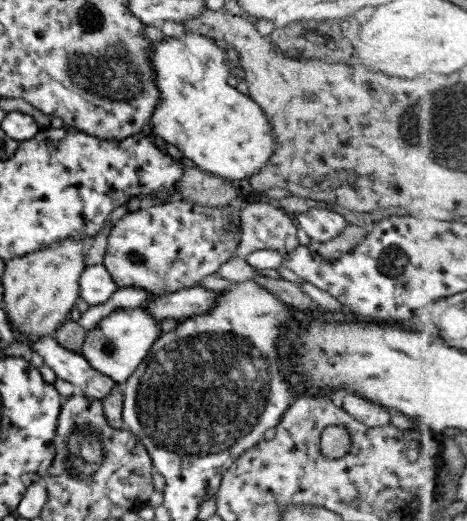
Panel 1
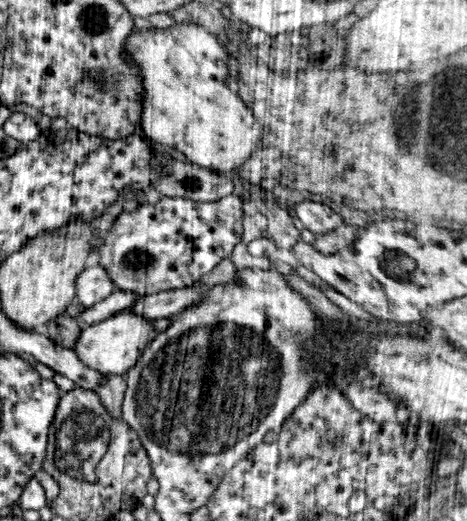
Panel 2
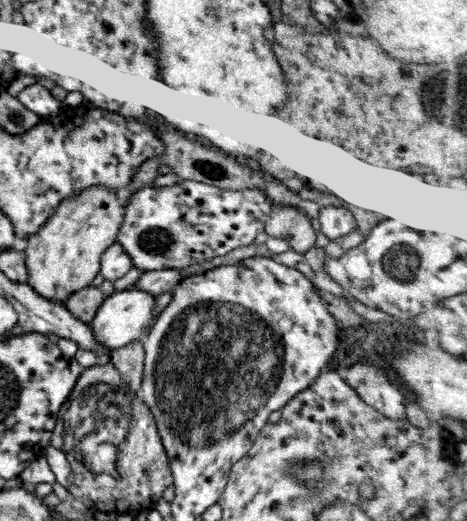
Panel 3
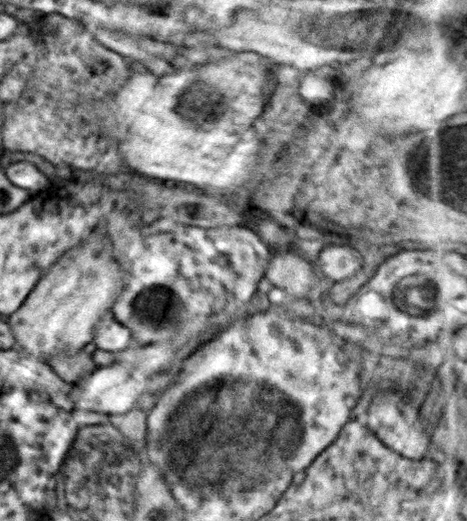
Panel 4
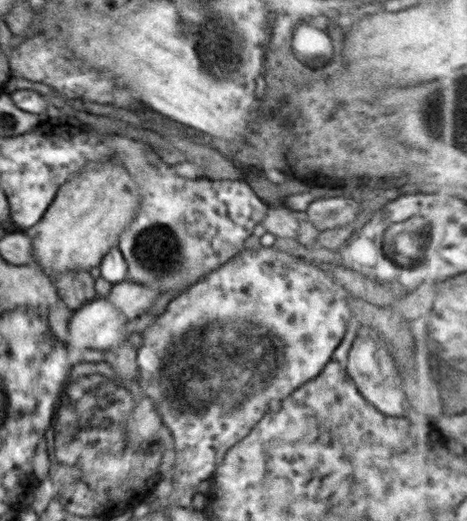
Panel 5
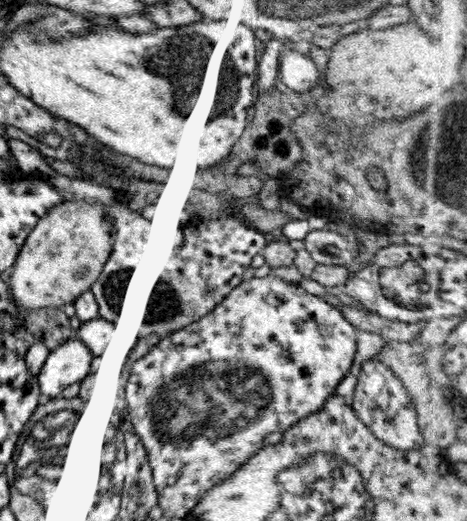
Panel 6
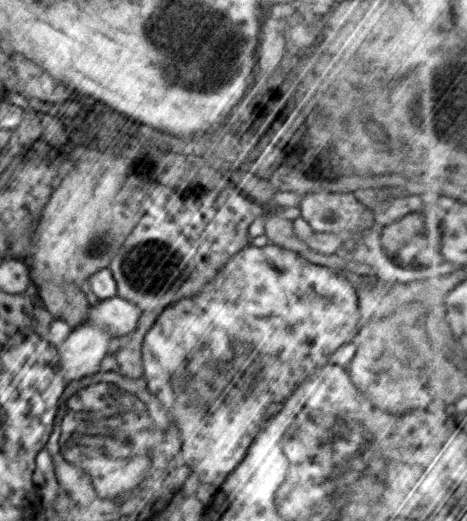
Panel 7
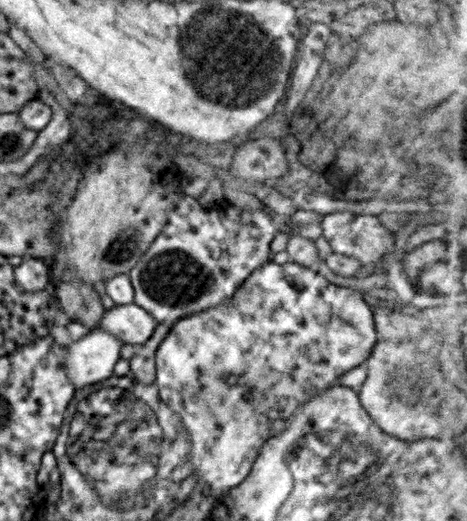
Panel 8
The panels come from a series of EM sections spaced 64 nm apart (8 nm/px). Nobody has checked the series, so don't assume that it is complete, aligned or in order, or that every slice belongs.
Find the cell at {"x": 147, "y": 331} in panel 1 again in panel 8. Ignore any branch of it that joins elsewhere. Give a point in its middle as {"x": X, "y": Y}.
{"x": 93, "y": 358}

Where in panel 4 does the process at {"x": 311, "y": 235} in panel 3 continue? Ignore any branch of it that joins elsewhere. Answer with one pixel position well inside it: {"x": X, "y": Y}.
{"x": 292, "y": 273}

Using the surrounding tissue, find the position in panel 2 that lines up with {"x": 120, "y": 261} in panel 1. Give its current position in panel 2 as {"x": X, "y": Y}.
{"x": 121, "y": 259}

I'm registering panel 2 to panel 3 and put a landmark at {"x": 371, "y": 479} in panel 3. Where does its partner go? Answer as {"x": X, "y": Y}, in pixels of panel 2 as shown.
{"x": 363, "y": 487}

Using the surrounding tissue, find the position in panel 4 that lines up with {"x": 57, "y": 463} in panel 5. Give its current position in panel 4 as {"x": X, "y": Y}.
{"x": 67, "y": 504}

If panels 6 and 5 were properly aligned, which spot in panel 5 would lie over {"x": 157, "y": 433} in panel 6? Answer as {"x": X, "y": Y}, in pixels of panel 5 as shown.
{"x": 174, "y": 397}

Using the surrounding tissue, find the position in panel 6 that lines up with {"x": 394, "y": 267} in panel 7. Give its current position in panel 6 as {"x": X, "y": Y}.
{"x": 395, "y": 305}

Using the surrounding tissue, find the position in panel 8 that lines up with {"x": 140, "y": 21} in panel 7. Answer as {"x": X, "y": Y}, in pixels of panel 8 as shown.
{"x": 176, "y": 30}

